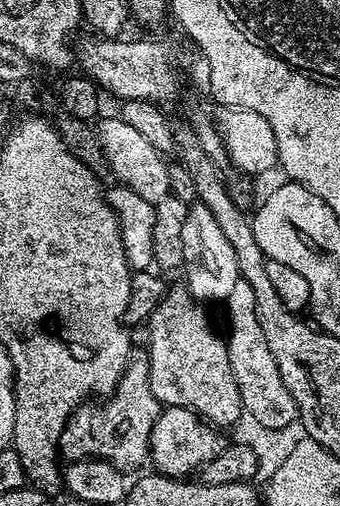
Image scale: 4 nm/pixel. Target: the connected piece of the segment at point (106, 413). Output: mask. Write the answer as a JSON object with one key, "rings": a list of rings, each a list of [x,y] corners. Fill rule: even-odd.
{"rings":[[[132,358],[119,384],[106,398],[102,401],[84,401],[76,407],[75,412],[67,418],[59,438],[59,454],[64,460],[104,459],[124,473],[131,473],[134,467],[148,462],[151,445],[123,445],[123,419],[141,419],[141,403],[159,403],[157,397],[153,397],[150,368],[146,358]]]}

